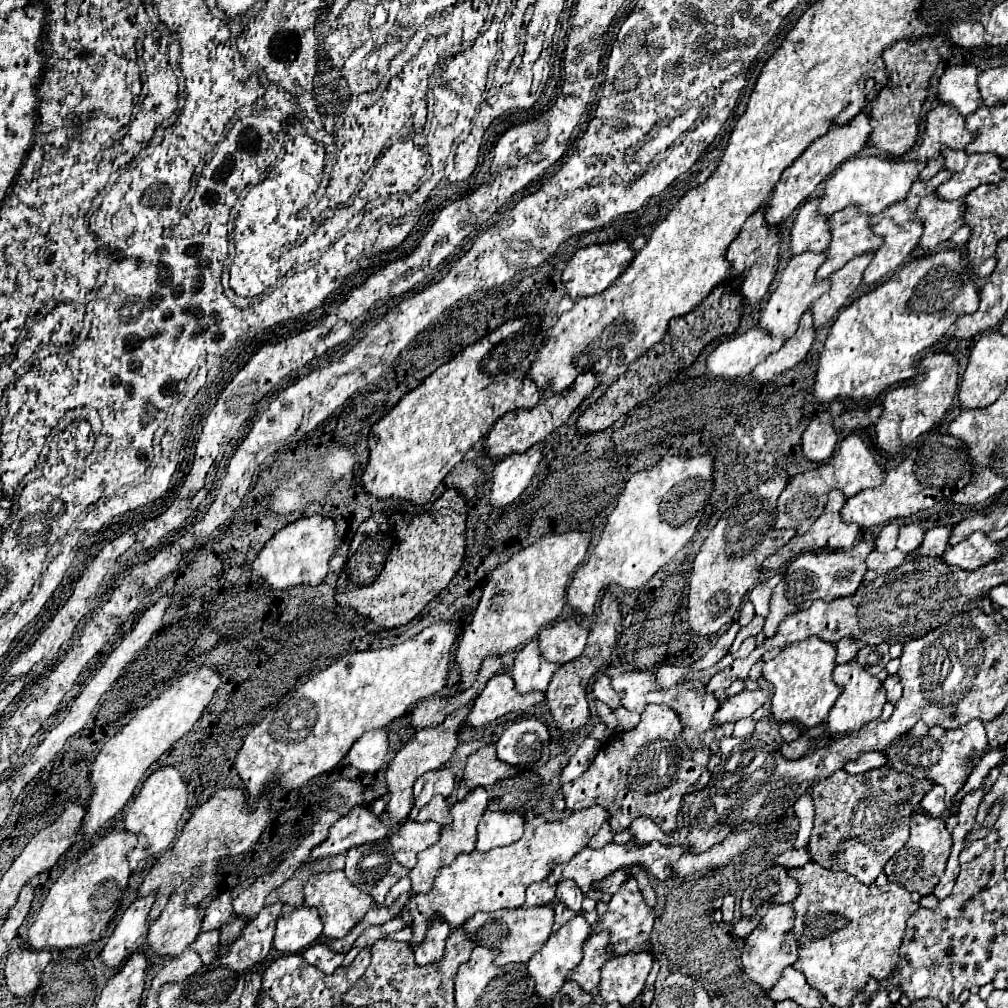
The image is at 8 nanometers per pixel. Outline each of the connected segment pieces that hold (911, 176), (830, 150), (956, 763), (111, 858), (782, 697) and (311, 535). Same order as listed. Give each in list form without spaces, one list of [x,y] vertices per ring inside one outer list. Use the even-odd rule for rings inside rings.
[[[856,156],[850,158],[844,166],[840,166],[830,180],[826,182],[824,196],[820,200],[820,212],[832,214],[836,210],[844,210],[846,206],[860,206],[862,212],[876,216],[884,208],[906,200],[912,182],[918,178],[924,166],[918,160],[900,160],[888,156]]]
[[[860,112],[856,116],[856,120],[852,120],[850,124],[846,124],[844,128],[832,128],[832,132],[826,132],[824,136],[816,138],[806,150],[804,154],[784,170],[778,186],[774,188],[772,192],[772,198],[770,198],[770,210],[766,212],[766,222],[776,222],[780,224],[784,218],[788,218],[798,204],[802,204],[814,190],[816,186],[826,180],[840,164],[844,164],[850,156],[858,154],[866,142],[868,142],[868,136],[872,132],[872,126],[870,126],[870,116],[868,112]]]
[[[970,720],[968,724],[956,730],[944,730],[940,726],[926,726],[924,722],[918,722],[914,724],[914,728],[910,728],[894,742],[890,742],[884,750],[884,756],[888,758],[888,764],[898,772],[908,772],[914,778],[930,778],[936,784],[944,786],[950,804],[952,796],[964,784],[970,758],[980,754],[984,748],[986,748],[986,730],[980,720]]]
[[[126,830],[110,832],[62,872],[62,876],[52,884],[34,924],[28,930],[30,946],[34,950],[78,948],[100,938],[102,928],[116,914],[128,888],[128,852],[134,850],[136,842],[138,838]]]
[[[810,636],[802,642],[790,644],[788,648],[782,648],[774,660],[762,666],[762,676],[774,686],[772,714],[778,722],[798,722],[806,728],[812,728],[826,720],[830,708],[834,706],[836,698],[842,692],[832,682],[834,658],[836,658],[834,644]]]
[[[310,516],[302,518],[282,530],[278,530],[262,548],[262,552],[256,556],[252,564],[252,572],[256,578],[262,578],[262,582],[270,588],[290,588],[296,584],[310,584],[318,586],[326,574],[328,574],[328,562],[332,554],[338,548],[338,534],[336,524],[330,516]]]

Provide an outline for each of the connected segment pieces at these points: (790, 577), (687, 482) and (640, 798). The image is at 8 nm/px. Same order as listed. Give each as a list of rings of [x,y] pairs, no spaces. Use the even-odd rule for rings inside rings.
[[[860,542],[852,548],[850,556],[848,550],[840,550],[840,552],[804,552],[800,556],[796,556],[788,568],[784,578],[780,580],[780,584],[776,586],[772,600],[770,600],[770,614],[766,616],[766,624],[764,624],[764,634],[772,636],[780,624],[780,620],[792,612],[804,610],[812,604],[812,600],[824,600],[824,602],[832,602],[836,598],[842,596],[852,596],[866,572],[866,556],[868,552],[874,550],[872,542]]]
[[[664,456],[650,470],[632,474],[630,480],[626,482],[622,494],[618,496],[618,504],[616,504],[614,512],[608,516],[608,524],[604,526],[596,548],[592,550],[588,560],[582,566],[578,566],[578,570],[572,578],[572,584],[568,588],[568,604],[574,610],[578,610],[580,614],[592,616],[594,606],[600,596],[600,590],[604,592],[610,584],[620,584],[626,590],[644,586],[664,564],[668,564],[672,560],[672,556],[680,548],[684,548],[690,542],[690,538],[696,532],[700,518],[704,514],[702,506],[706,506],[704,502],[708,502],[708,498],[712,496],[712,486],[710,486],[712,474],[714,474],[714,458],[712,456],[700,456],[700,458]]]
[[[650,704],[640,724],[634,730],[612,734],[602,742],[594,762],[574,782],[562,786],[568,810],[584,810],[602,806],[610,814],[612,832],[626,830],[636,818],[652,818],[662,832],[670,834],[676,828],[676,814],[682,796],[698,782],[710,760],[710,750],[690,750],[680,740],[680,718],[664,704]]]

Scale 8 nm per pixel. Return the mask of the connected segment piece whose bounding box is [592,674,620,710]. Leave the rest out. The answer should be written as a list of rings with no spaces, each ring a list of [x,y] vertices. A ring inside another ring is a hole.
[[[602,674],[602,676],[596,678],[596,682],[592,686],[592,694],[594,694],[594,698],[602,700],[604,704],[608,704],[612,710],[620,706],[620,694],[612,688],[610,678],[606,674]]]

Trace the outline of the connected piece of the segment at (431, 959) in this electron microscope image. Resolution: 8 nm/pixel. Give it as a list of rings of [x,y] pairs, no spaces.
[[[432,924],[432,928],[428,930],[428,940],[424,940],[424,944],[420,948],[416,948],[416,952],[414,952],[416,964],[428,966],[428,964],[440,962],[444,956],[444,946],[446,946],[448,934],[450,934],[448,924]]]

